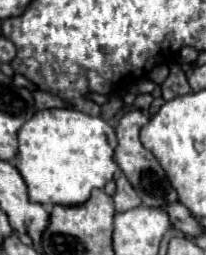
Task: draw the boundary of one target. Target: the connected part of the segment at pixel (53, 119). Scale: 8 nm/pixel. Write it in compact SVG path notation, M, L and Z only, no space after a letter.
M50 108L36 112L18 132L18 144L20 146L18 146L16 168L30 190L30 200L44 206L84 204L90 198L90 192L94 188L104 188L118 170L118 164L114 162L114 150L118 146L116 130L104 118L90 116L72 108Z

